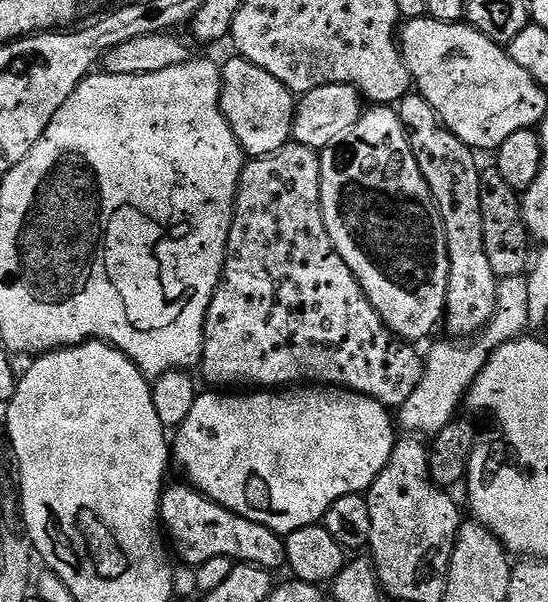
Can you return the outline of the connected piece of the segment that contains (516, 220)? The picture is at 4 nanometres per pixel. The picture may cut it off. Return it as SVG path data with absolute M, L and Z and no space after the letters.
M497 167L483 168L481 174L480 223L484 223L484 251L488 251L488 264L500 279L525 274L532 261L532 238L524 223L519 190L504 183L504 175L500 175Z

